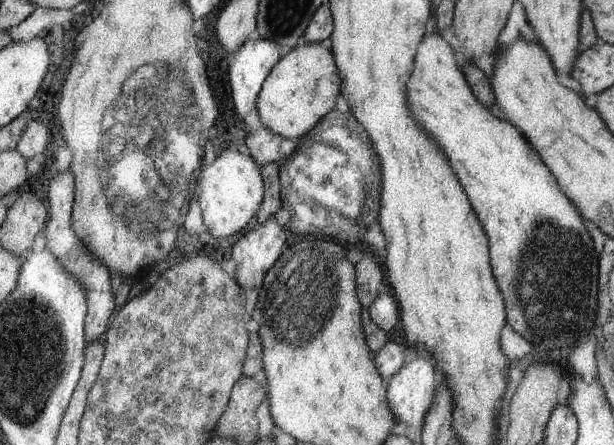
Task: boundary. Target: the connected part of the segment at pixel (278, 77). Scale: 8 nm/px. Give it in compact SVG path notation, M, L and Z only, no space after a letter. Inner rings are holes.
M302 42L297 49L285 54L269 72L268 78L264 81L256 101L256 108L264 128L283 138L296 140L304 136L322 121L325 114L335 109L336 98L340 95L340 76L336 62L332 58L332 52L324 48L320 43Z

